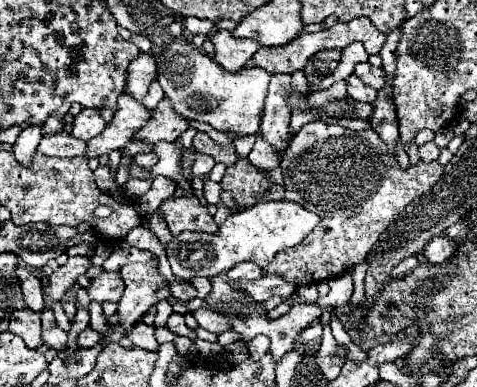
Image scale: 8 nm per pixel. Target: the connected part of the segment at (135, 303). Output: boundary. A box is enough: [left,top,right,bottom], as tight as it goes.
[117,264,171,332]

